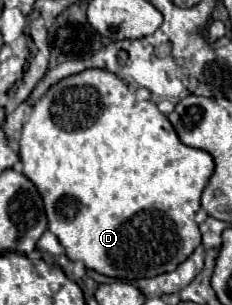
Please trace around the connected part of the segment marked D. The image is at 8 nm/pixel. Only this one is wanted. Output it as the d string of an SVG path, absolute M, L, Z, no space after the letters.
M86 69L78 75L66 77L60 83L56 83L54 87L50 87L48 93L40 101L34 103L34 109L22 127L22 137L18 143L20 143L18 155L20 155L20 161L24 163L24 175L40 191L40 195L44 199L46 217L48 217L48 229L58 237L58 241L62 243L66 257L70 261L82 261L88 269L94 269L108 277L134 281L140 277L154 277L160 273L174 271L200 245L200 231L194 221L194 215L200 209L202 189L214 171L214 159L210 153L206 153L202 149L184 145L178 139L178 135L176 135L174 127L170 125L170 121L166 119L166 115L156 107L156 103L152 103L150 99L138 101L136 93L114 73L102 71L102 69Z

